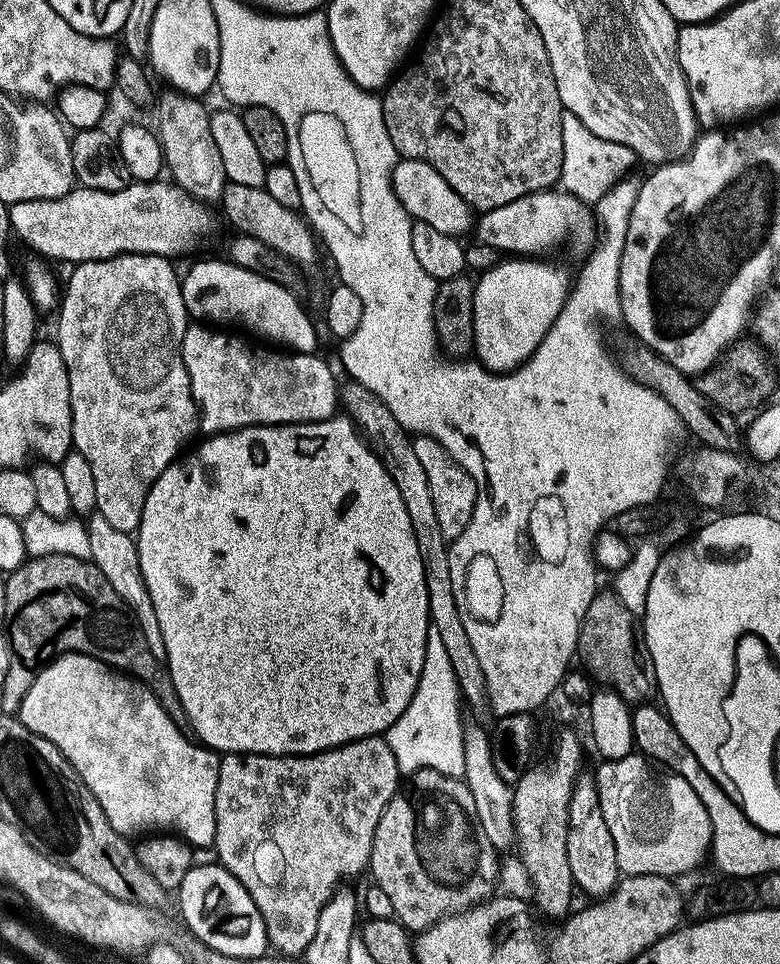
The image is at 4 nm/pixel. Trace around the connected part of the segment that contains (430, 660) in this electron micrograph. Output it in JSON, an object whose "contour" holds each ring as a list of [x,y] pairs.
{"contour":[[[436,626],[429,627],[426,638],[426,656],[414,698],[410,706],[387,730],[386,739],[401,774],[411,774],[429,768],[438,774],[463,777],[464,772],[464,720],[460,717],[460,684],[452,669],[452,656],[448,644]]]}

